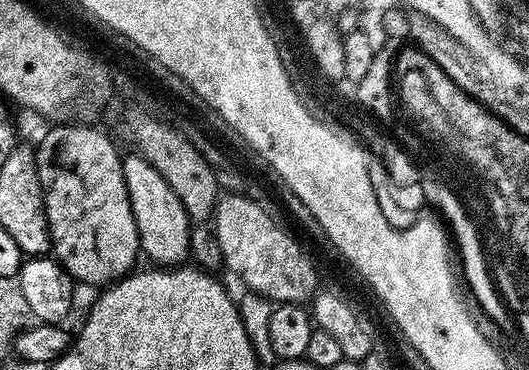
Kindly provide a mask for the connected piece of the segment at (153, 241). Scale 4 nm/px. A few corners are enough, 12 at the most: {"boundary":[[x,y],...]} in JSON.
{"boundary":[[143,155],[122,172],[141,254],[158,265],[190,254],[192,220]]}

